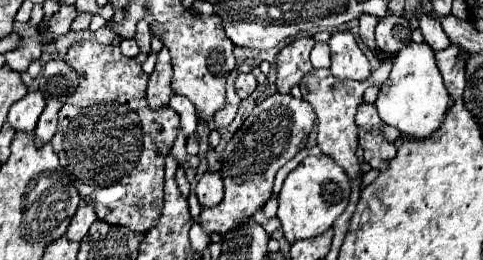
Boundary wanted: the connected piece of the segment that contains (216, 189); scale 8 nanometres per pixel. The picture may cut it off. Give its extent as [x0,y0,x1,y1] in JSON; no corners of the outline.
[196,171,224,209]

